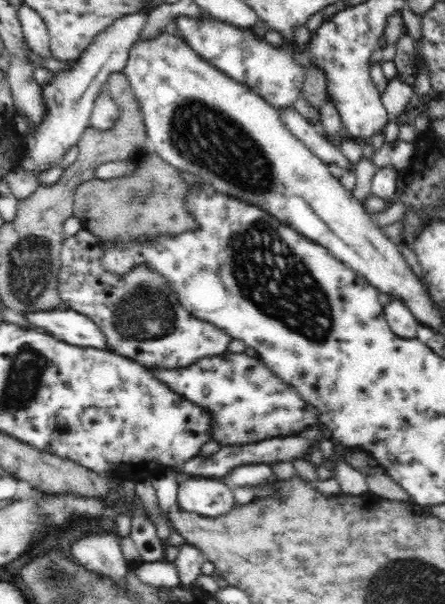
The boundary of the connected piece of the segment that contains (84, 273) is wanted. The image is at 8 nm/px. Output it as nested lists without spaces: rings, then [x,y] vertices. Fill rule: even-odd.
[[[80,230],[75,236],[66,237],[62,243],[61,263],[58,275],[58,292],[60,293],[63,308],[71,308],[86,315],[95,322],[95,325],[105,334],[108,349],[116,354],[129,357],[145,367],[157,369],[179,369],[187,367],[199,359],[221,355],[227,351],[231,336],[221,331],[211,323],[203,323],[193,317],[176,298],[167,280],[153,271],[148,265],[137,265],[127,275],[115,275],[103,269],[100,262],[101,248],[97,237],[91,232]]]

